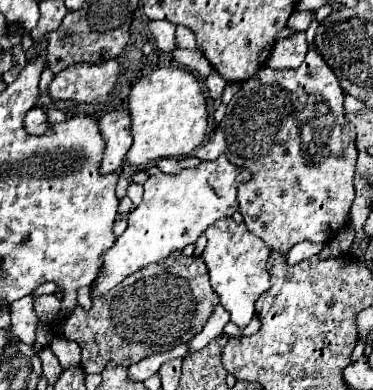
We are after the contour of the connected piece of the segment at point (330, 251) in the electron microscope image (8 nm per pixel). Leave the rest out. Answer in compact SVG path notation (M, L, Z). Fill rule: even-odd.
M350 225L346 226L338 236L333 238L316 257L320 259L336 258L346 254L354 240L354 231Z

